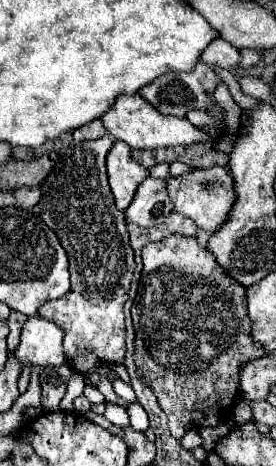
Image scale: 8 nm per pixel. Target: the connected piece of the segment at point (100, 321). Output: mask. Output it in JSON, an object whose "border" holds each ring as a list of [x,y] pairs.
{"border":[[[110,135],[92,141],[74,141],[44,181],[44,195],[38,203],[40,217],[68,251],[72,283],[66,295],[44,303],[38,313],[64,331],[64,353],[78,373],[86,373],[102,363],[120,363],[126,351],[122,307],[136,265],[124,213],[116,209],[106,179],[106,155],[114,141]]]}

